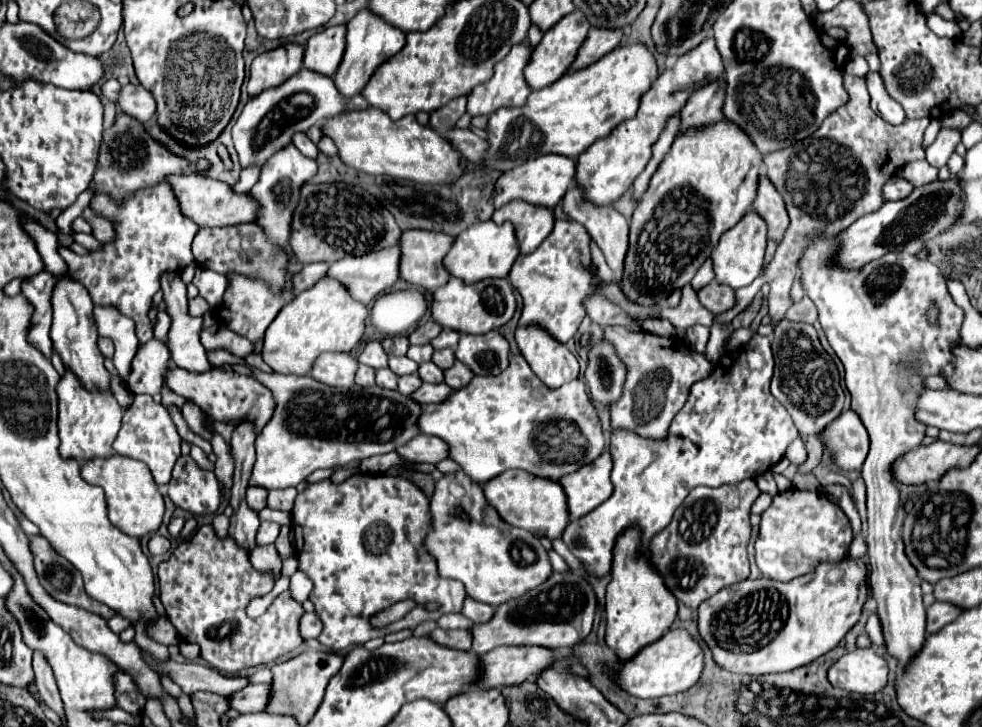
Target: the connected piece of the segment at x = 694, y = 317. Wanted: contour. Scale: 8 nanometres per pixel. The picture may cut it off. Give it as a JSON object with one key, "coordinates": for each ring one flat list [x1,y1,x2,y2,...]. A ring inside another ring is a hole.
{"coordinates":[[690,284,682,288,679,307,663,308,660,312,660,318,669,319,677,329,687,329,697,323,709,327,715,319,705,307,699,305,697,293]]}

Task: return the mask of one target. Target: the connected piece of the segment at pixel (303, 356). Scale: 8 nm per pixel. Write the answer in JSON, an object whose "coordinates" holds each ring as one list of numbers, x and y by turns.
{"coordinates":[[321,279,315,287,299,293,285,305,263,337,263,361,277,373,309,375,315,359,325,351,349,353,363,337,367,309,353,301,345,287,335,279]]}

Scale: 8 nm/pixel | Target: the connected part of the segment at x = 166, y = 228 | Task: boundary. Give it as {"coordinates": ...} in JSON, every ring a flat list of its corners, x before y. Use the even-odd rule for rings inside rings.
{"coordinates":[[169,183,139,191,121,207,115,207,105,195,95,195,91,199,91,207,107,219,115,219,113,227,117,231,117,239,103,245,101,251,91,251,87,257,73,253,69,247,61,247,59,253,67,263,67,275,89,291,95,305,111,305,133,319,137,339,139,343,145,343,153,337,149,309,153,295,161,289,161,275,167,271,177,273,177,269,185,269,193,263,191,243,201,225,181,213,181,205]]}

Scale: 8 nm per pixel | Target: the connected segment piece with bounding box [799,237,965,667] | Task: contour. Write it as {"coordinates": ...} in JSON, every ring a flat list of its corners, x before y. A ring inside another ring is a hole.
{"coordinates":[[813,237,813,243,799,259,801,283,805,287,805,293,813,299,813,303,819,309,819,323,827,335,829,345,833,347,833,351,845,367,845,385,853,399,851,409,861,417,871,439,871,449,861,469,867,485,867,557,871,563,869,585,871,597,877,601,877,615,883,627,885,649,891,657,899,661,901,667,907,667,915,653,923,649,923,643,927,639,925,607,921,601,921,579,915,567,909,563,901,541,901,525,905,513,899,501,899,491,891,477,891,463,899,455,921,445,925,437,927,425,913,417,913,393,917,393,917,389,923,389,921,377,931,373,939,377,945,375,945,367,951,365,953,349,959,345,961,339,959,331,965,313,961,307,955,305,953,297,947,291,945,279,941,277,941,271,931,261,919,261,909,253,887,253,879,261,871,261,869,265,857,271,841,271,835,265,831,265,831,259,835,255,835,241,837,239],[931,305,939,307,937,325,929,325,925,319,925,311]]}

